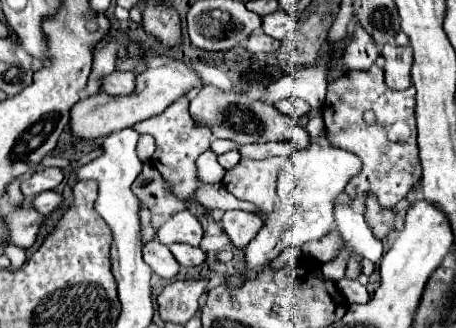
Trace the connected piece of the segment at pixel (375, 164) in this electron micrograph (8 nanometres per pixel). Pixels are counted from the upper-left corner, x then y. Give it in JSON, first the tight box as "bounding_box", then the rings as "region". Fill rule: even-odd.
{"bounding_box":[323,65,421,209],"region":[[[373,65],[367,71],[351,71],[337,81],[329,83],[323,109],[327,137],[331,145],[355,153],[361,159],[361,171],[355,179],[349,179],[345,193],[349,199],[365,201],[373,193],[383,209],[397,205],[405,193],[421,177],[419,153],[417,153],[417,127],[415,127],[415,87],[405,91],[393,91],[383,81],[383,69]],[[373,109],[377,115],[375,125],[363,121],[363,111]]]}

